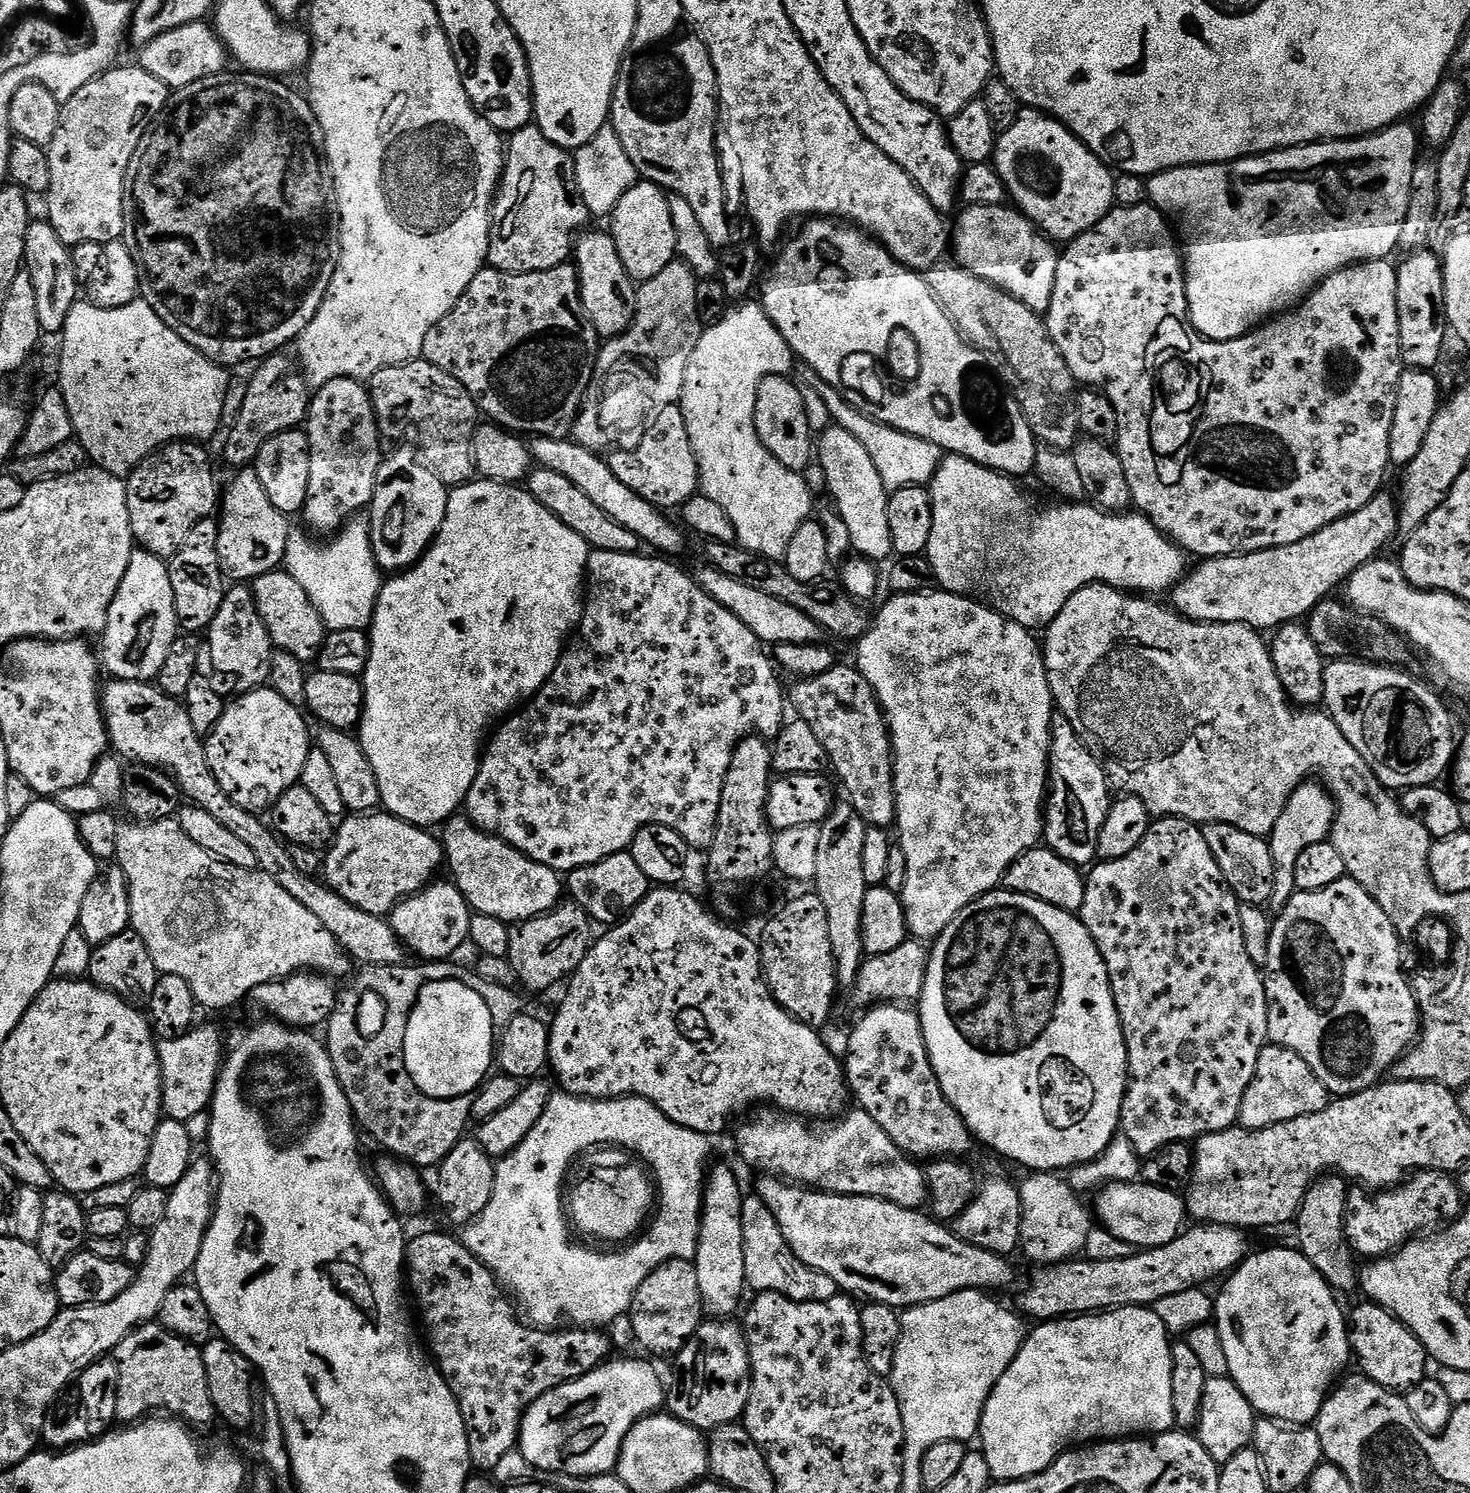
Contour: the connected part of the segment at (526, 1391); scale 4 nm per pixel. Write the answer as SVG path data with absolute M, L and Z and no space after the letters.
M424 1232L407 1241L406 1280L411 1295L412 1292L416 1295L416 1304L424 1319L424 1332L428 1335L427 1351L460 1407L466 1426L471 1467L477 1473L491 1474L505 1454L517 1451L520 1423L524 1421L528 1407L542 1398L542 1394L590 1374L613 1355L612 1344L604 1337L603 1331L573 1327L541 1330L529 1326L518 1315L496 1273L491 1272L457 1237L455 1240L444 1232Z

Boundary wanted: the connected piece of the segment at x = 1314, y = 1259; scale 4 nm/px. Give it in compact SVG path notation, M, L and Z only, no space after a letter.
M1325 1174L1313 1184L1306 1198L1302 1202L1300 1211L1294 1221L1296 1236L1300 1239L1298 1251L1305 1256L1322 1274L1322 1278L1337 1293L1357 1291L1361 1269L1356 1268L1358 1257L1353 1252L1350 1242L1346 1238L1346 1206L1350 1184L1339 1174Z

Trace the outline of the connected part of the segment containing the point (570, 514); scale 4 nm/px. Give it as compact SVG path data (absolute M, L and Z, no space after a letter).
M537 467L526 481L526 491L539 504L546 506L546 510L550 510L550 514L554 514L554 518L558 518L558 522L570 526L570 530L574 530L574 534L578 534L578 538L582 538L588 543L589 549L614 554L641 551L642 545L637 536L630 534L630 530L626 530L626 526L618 526L618 522L614 522L614 518L610 518L603 510L598 510L598 506L594 506L594 502L590 502L590 498L586 498L586 494L582 494L582 490L578 490L578 486L574 486L574 482L562 478L562 474L554 474L554 470Z

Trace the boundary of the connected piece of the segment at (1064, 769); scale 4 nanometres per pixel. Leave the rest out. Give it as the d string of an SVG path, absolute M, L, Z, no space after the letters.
M1056 714L1052 717L1052 748L1048 751L1048 790L1044 809L1043 839L1047 847L1066 862L1077 866L1091 865L1097 859L1098 834L1110 803L1110 785L1104 767L1090 754L1078 738L1068 719Z

